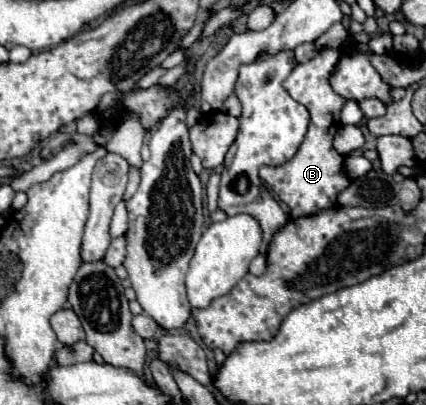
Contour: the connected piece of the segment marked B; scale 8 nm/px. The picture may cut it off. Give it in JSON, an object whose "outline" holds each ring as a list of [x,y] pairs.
{"outline":[[[323,49],[307,63],[296,65],[284,81],[283,86],[291,97],[307,107],[311,115],[309,131],[303,145],[297,149],[295,157],[281,167],[261,167],[261,179],[279,195],[279,199],[291,209],[291,217],[315,215],[323,209],[331,209],[337,205],[337,195],[349,185],[347,175],[343,173],[343,157],[333,149],[333,137],[339,127],[339,113],[345,105],[343,97],[339,97],[327,77],[331,69],[335,69],[335,61],[339,61],[337,49]]]}

